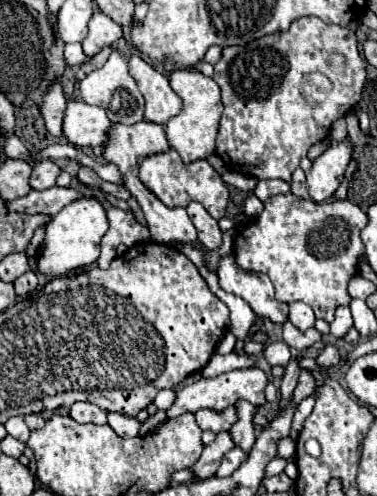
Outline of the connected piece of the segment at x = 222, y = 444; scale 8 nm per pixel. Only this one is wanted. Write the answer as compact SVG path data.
M219 432L217 438L215 438L215 442L211 442L209 446L203 448L199 460L197 460L189 470L193 472L193 476L195 476L197 480L207 480L207 478L215 476L221 458L223 458L231 448L235 448L235 444L233 444L229 432Z

